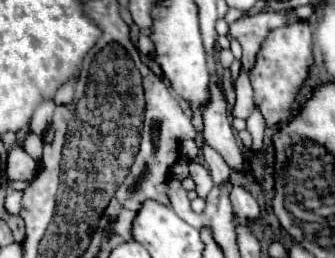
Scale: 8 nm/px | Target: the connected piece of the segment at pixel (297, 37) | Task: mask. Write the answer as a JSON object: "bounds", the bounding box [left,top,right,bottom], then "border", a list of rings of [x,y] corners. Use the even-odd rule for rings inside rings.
{"bounds":[250,22,312,126],"border":[[[298,22],[294,26],[282,26],[280,30],[272,30],[250,74],[250,82],[254,88],[254,102],[262,110],[268,126],[286,122],[290,118],[292,100],[308,76],[310,60],[312,60],[312,34],[308,22]]]}

